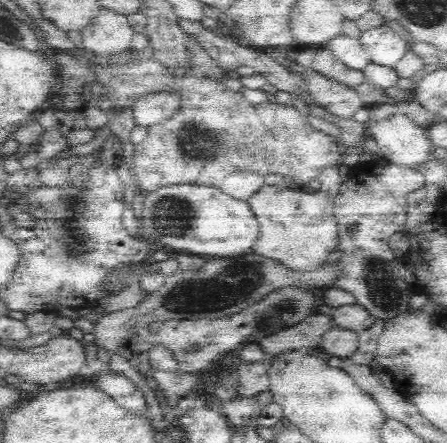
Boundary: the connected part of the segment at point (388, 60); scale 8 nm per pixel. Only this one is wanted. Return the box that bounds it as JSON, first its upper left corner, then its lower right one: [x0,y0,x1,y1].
[359,23,408,68]

